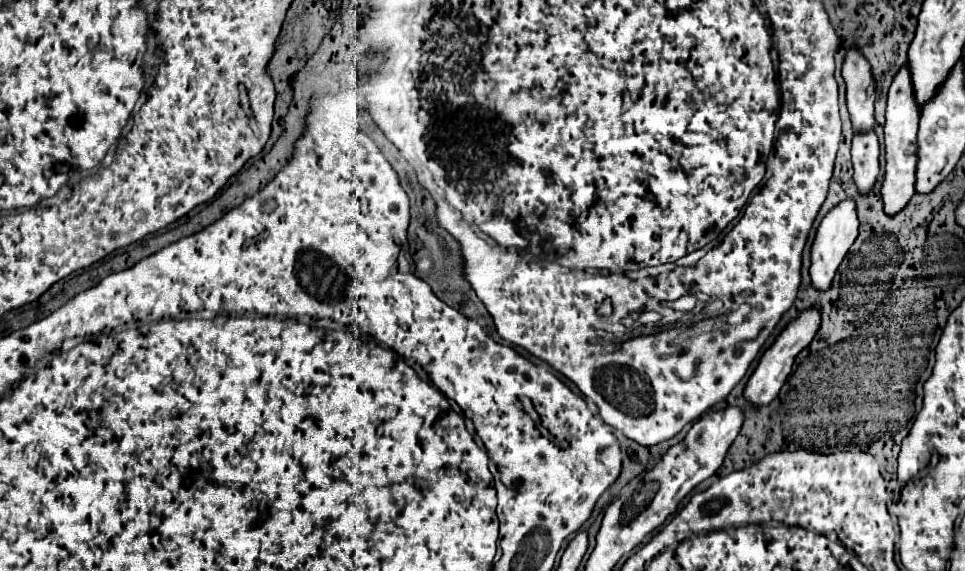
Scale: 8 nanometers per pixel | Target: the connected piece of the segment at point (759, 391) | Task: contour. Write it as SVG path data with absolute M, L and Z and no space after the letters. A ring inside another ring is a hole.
M814 306L814 308L806 308L798 314L798 318L794 318L792 322L788 322L788 326L780 332L780 336L774 340L774 344L770 348L764 350L760 362L758 362L758 368L754 370L754 374L750 376L748 384L746 384L746 390L744 390L744 396L754 404L754 406L766 406L770 404L776 394L780 392L780 388L784 386L786 378L790 376L792 372L792 364L794 364L794 358L796 354L800 354L810 342L812 338L816 336L816 330L820 328L820 306Z

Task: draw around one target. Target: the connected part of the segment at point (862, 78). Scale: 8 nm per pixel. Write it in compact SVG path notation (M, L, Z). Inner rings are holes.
M858 46L846 52L842 64L842 78L846 82L846 100L852 118L854 132L870 130L874 126L874 90L876 82L870 72L870 64Z

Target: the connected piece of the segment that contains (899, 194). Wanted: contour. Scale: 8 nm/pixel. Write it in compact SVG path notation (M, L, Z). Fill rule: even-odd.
M906 66L900 68L896 74L890 92L888 92L888 106L886 106L886 124L884 124L884 144L886 144L886 170L884 170L884 180L880 188L880 196L884 202L884 212L888 216L896 216L904 206L910 202L914 190L914 174L916 174L916 132L918 132L918 118L920 118L920 108L914 100L914 90L912 90L912 80L910 72Z

